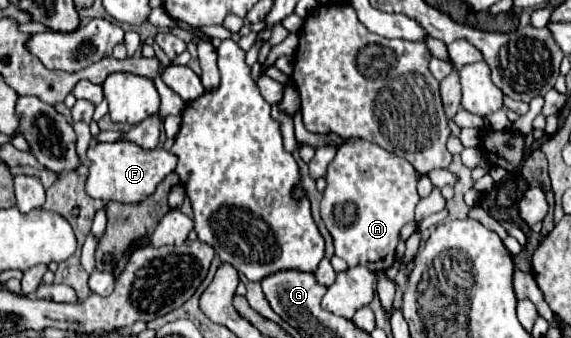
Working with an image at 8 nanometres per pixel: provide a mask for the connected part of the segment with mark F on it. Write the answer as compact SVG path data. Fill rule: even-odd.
M96 143L88 149L88 179L86 193L92 199L120 201L120 203L140 203L156 191L156 185L174 171L176 157L162 149L142 149L134 143Z

